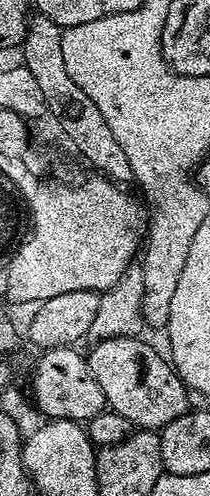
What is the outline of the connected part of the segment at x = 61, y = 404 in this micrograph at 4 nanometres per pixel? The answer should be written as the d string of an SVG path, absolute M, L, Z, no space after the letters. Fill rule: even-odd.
M73 346L47 347L39 355L42 356L34 367L30 387L34 390L35 405L46 414L47 420L85 421L107 410L104 393L100 385L96 385L96 377L92 377L83 352L78 352Z

